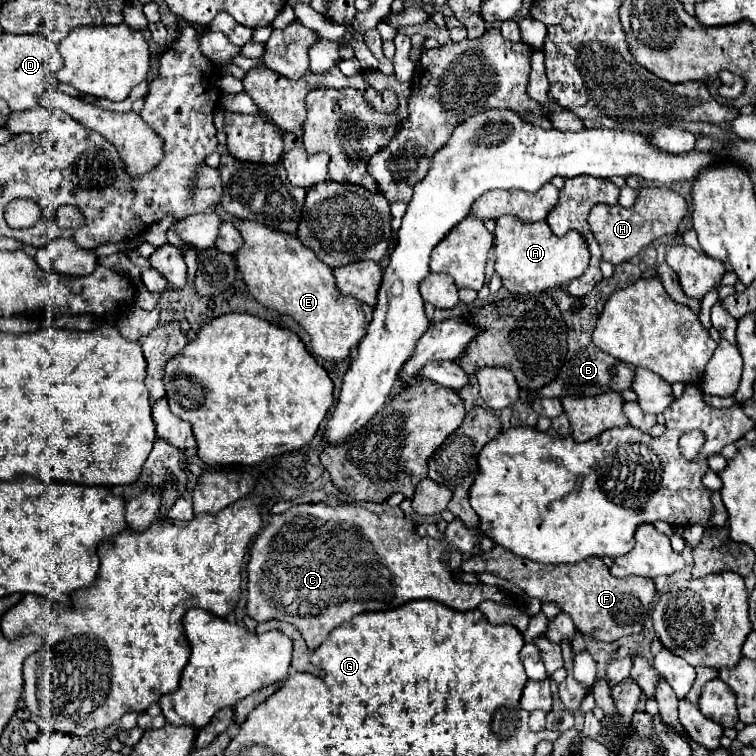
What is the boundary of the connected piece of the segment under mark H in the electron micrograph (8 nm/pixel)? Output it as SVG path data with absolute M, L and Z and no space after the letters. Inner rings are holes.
M648 186L640 190L638 200L632 208L622 208L620 204L614 206L598 204L596 208L592 208L588 216L588 224L602 248L604 260L608 260L610 264L622 264L634 258L640 252L640 248L652 244L654 240L666 234L674 234L686 214L688 214L688 204L680 194L676 194L670 188Z

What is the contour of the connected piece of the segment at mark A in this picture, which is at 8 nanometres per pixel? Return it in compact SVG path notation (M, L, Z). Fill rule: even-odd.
M500 216L496 220L494 250L496 272L500 274L502 284L516 294L534 294L560 288L562 284L582 276L590 260L588 246L576 230L570 230L564 236L554 236L544 220L522 224L514 216Z

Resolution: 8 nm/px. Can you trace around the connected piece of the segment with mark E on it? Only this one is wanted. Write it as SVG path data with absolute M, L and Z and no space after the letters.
M234 220L234 226L244 238L242 248L236 252L236 270L242 274L248 292L260 304L292 316L310 334L316 356L330 362L348 358L352 346L358 346L366 334L360 302L338 290L332 270L304 248L296 236L256 220Z

